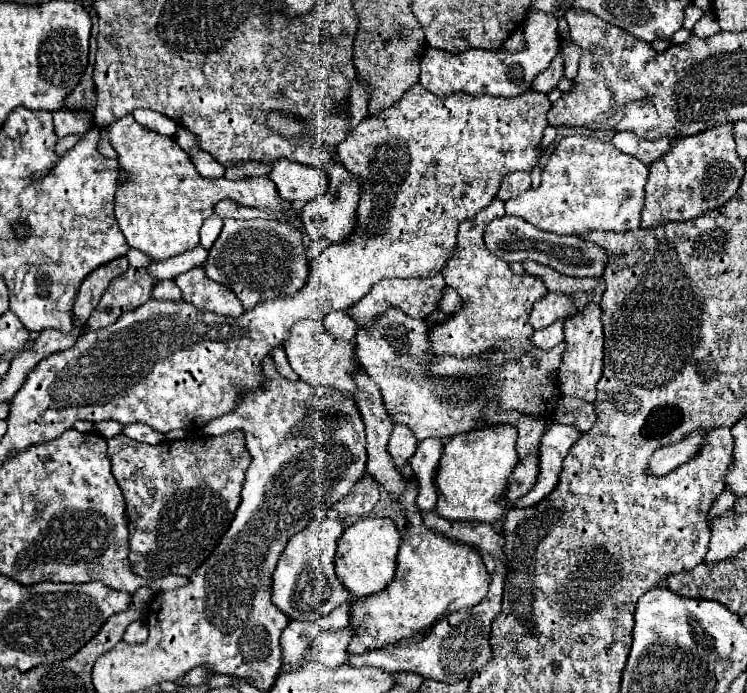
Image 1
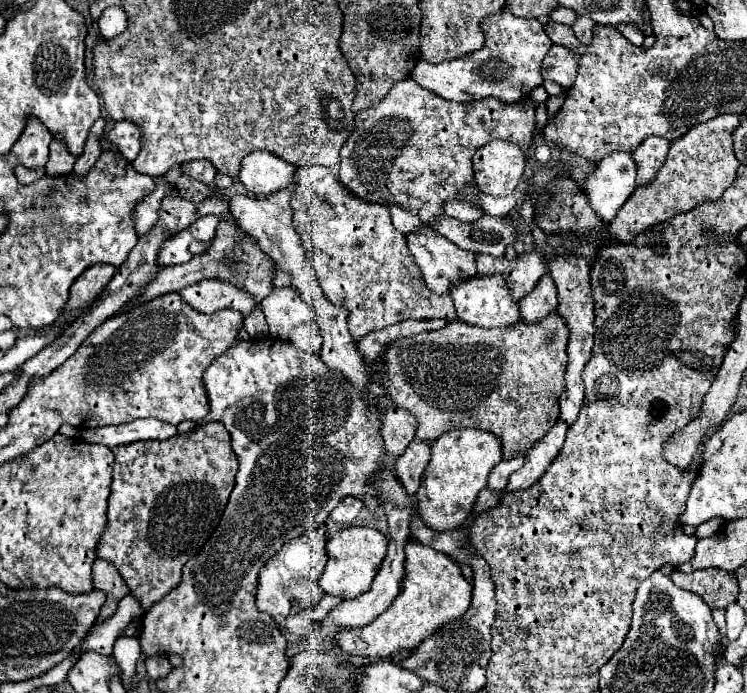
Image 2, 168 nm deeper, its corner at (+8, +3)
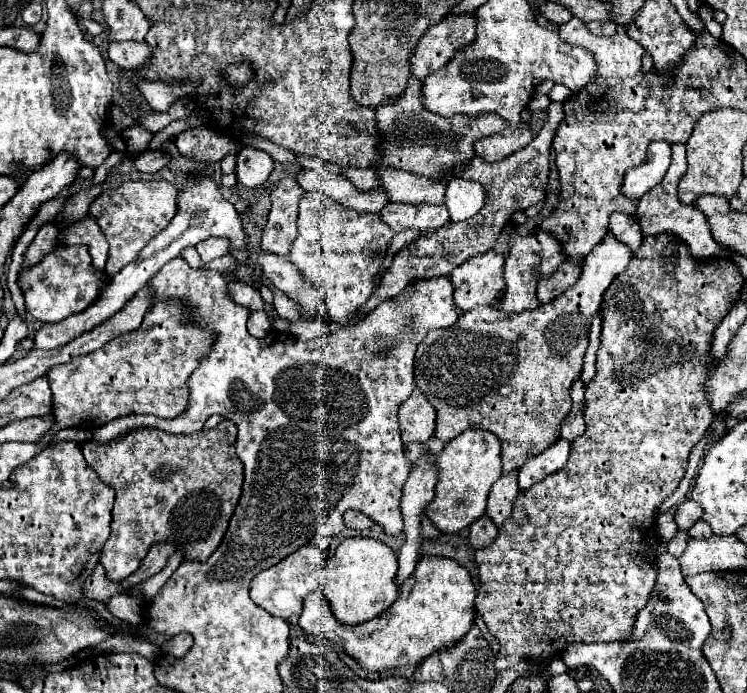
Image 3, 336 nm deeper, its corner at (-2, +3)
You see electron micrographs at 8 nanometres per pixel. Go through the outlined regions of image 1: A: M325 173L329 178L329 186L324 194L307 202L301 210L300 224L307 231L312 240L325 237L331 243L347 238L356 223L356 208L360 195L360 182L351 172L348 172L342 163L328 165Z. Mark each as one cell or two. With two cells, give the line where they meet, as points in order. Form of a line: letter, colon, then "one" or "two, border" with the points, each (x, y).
A: one

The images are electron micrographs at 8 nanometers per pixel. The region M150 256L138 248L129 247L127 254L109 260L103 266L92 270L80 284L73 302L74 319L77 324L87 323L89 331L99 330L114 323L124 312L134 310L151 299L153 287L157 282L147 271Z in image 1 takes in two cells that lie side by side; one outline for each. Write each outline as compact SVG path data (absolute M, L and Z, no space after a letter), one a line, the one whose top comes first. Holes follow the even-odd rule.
M129 247L125 256L129 258L128 270L118 278L112 279L112 283L106 288L100 303L96 305L91 316L88 317L87 329L89 331L99 330L99 328L111 325L119 316L124 315L124 312L134 310L151 299L151 293L157 279L147 271L147 265L151 261L150 256L144 254L138 248L132 247Z
M125 255L120 256L120 258L107 261L103 266L98 266L82 280L72 307L77 324L87 323L88 317L100 303L106 288L112 283L112 279L125 274L128 267L129 258Z

